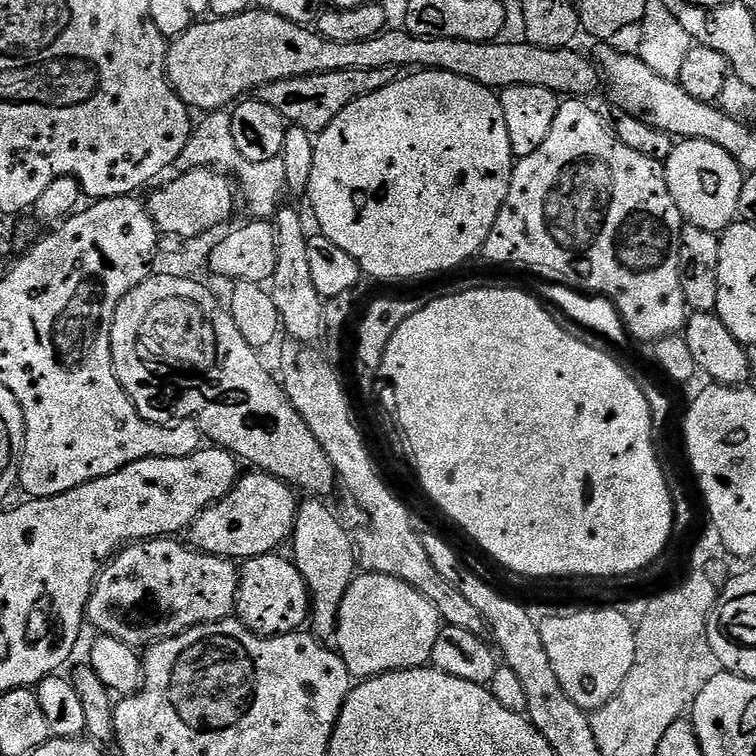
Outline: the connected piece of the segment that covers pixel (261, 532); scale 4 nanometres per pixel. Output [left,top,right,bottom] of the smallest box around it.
[190,470,298,562]

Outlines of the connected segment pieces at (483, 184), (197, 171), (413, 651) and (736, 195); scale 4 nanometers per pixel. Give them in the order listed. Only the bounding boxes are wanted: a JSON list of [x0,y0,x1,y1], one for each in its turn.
[[306,70,514,280],[146,168,232,236],[335,571,442,678],[663,138,745,234]]

